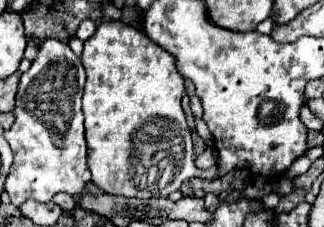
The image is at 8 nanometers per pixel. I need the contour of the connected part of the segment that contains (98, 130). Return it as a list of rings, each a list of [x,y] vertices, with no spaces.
[[[109,20],[85,40],[83,66],[87,82],[82,96],[91,180],[107,194],[161,198],[203,172],[195,168],[191,132],[181,108],[185,92],[175,58],[145,32]]]

